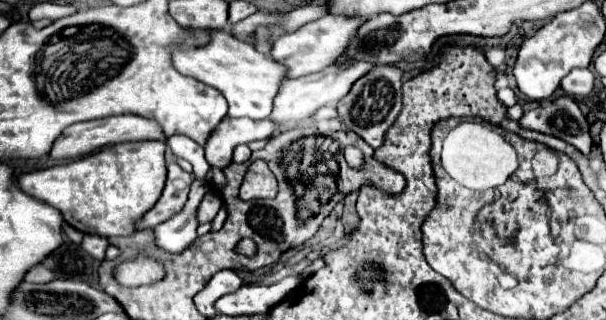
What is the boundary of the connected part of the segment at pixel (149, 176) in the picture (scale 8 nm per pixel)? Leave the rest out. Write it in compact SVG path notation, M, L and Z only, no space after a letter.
M143 140L143 142L127 142L127 144L115 144L101 148L95 154L89 154L85 158L73 160L69 164L59 164L53 168L29 172L19 176L19 186L29 196L51 204L57 208L65 222L73 228L79 228L85 234L97 234L97 236L127 236L133 234L133 222L147 212L157 198L161 196L161 190L165 186L165 142L159 140Z

